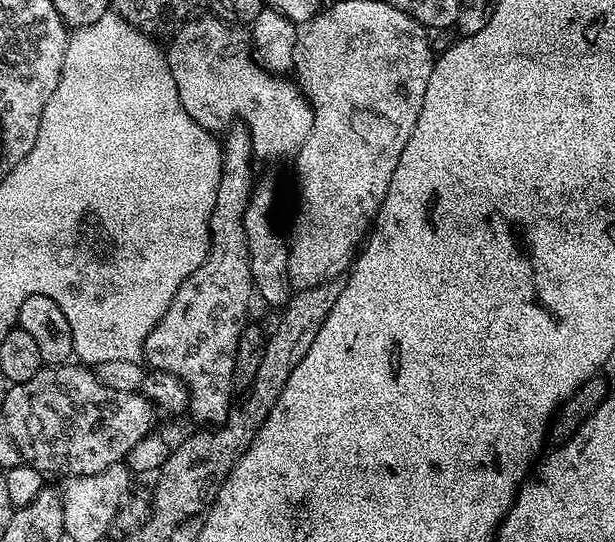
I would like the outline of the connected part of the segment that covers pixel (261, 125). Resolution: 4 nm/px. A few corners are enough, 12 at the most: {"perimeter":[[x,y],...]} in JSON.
{"perimeter":[[233,44],[168,53],[183,110],[208,132],[240,121],[258,157],[296,153],[313,109]]}

